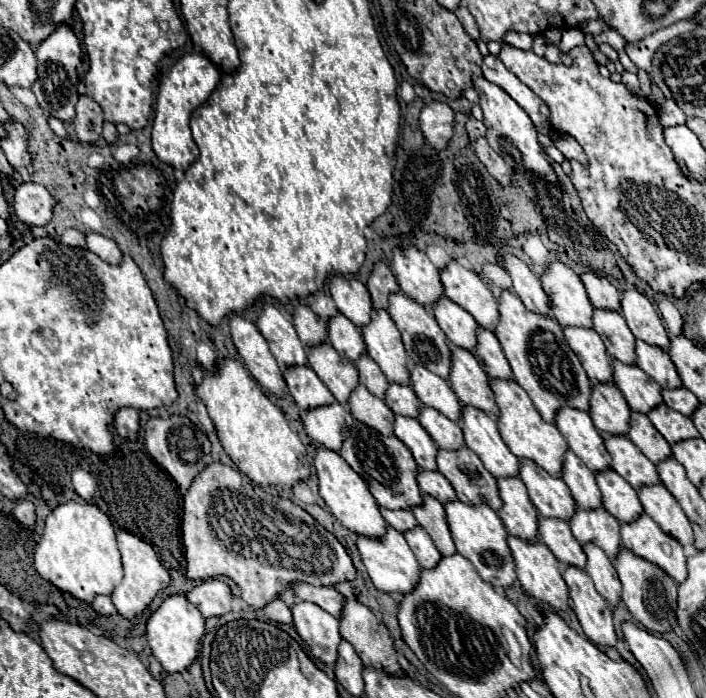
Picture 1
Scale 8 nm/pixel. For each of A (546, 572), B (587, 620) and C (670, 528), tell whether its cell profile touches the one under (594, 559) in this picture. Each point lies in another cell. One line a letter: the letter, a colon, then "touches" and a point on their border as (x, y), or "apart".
A: apart
B: touches (598, 591)
C: apart

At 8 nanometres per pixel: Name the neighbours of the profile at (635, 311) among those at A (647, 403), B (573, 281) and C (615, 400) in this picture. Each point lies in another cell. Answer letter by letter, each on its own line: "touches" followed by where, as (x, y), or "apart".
A: apart
B: apart
C: apart

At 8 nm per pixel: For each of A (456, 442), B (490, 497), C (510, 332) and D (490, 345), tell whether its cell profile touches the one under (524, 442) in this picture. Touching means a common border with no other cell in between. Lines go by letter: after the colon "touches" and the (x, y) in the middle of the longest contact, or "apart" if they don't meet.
A: apart
B: apart
C: touches (532, 402)
D: touches (501, 379)

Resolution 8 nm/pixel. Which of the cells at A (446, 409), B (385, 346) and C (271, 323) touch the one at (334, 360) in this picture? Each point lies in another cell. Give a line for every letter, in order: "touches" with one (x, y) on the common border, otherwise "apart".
A: apart
B: apart
C: touches (307, 356)

